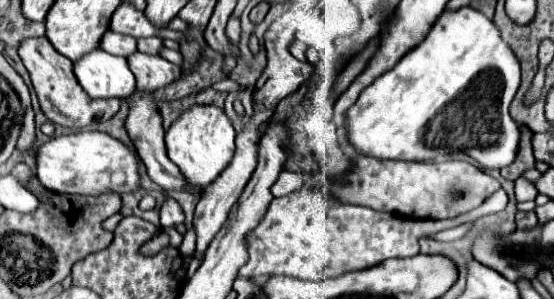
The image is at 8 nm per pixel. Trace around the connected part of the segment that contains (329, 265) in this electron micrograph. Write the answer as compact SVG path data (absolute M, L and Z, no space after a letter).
M316 190L274 198L268 212L246 238L250 260L238 276L284 274L302 280L336 278L346 272L376 266L388 258L406 258L420 252L418 240L426 232L440 232L468 222L470 216L454 220L402 220L366 206L340 204Z

